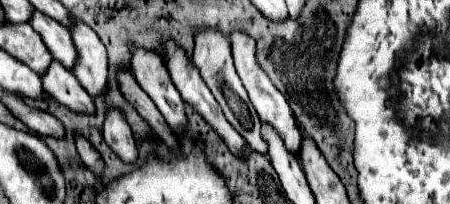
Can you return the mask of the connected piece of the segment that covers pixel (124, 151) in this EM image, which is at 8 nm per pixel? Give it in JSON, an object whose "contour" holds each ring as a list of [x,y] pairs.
{"contour":[[[110,107],[106,113],[104,121],[104,139],[108,147],[124,161],[124,163],[134,163],[138,159],[138,147],[132,137],[132,131],[122,115],[120,109]]]}

